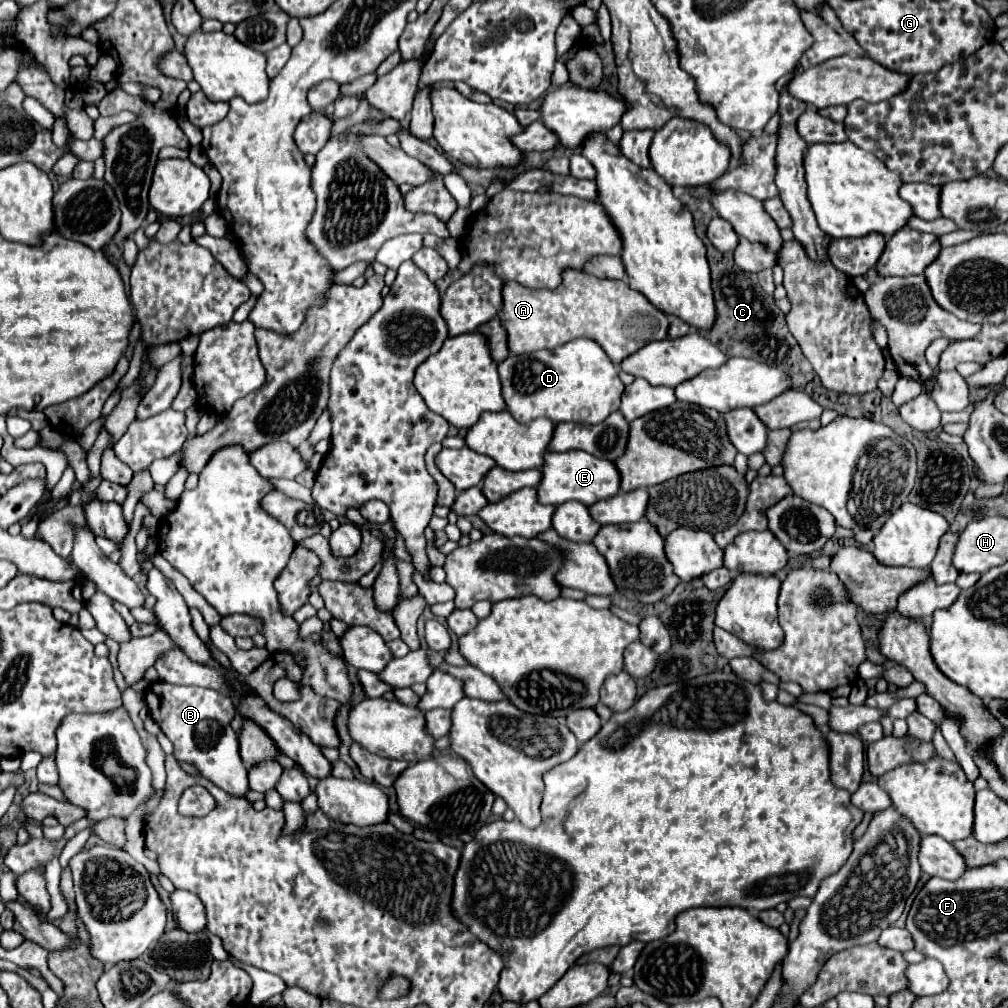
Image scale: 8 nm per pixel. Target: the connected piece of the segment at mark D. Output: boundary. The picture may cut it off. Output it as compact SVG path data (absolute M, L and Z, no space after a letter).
M576 338L554 350L538 350L532 354L508 356L504 362L498 364L498 374L500 374L500 382L502 382L502 396L504 396L506 408L520 424L526 424L538 416L586 418L588 422L576 422L576 424L598 424L608 414L618 410L620 394L624 390L624 384L618 376L618 366L612 364L608 360L606 352L594 340L588 340L588 338Z

